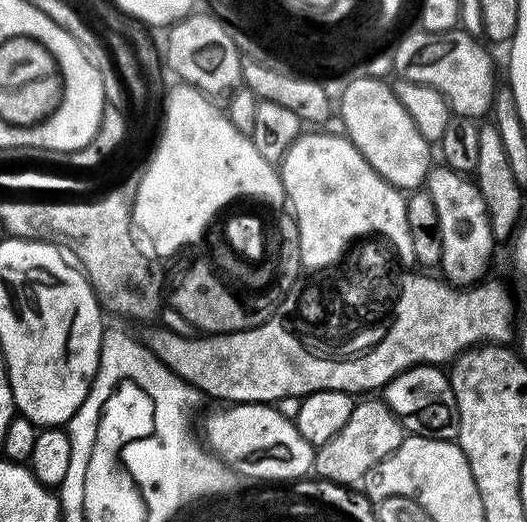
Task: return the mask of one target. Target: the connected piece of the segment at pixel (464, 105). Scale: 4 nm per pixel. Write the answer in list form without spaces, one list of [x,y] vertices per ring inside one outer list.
[[[459,27],[443,33],[417,31],[410,33],[394,49],[394,69],[403,81],[424,83],[446,97],[451,114],[460,117],[482,117],[491,112],[494,103],[494,61],[487,46],[473,33]]]

